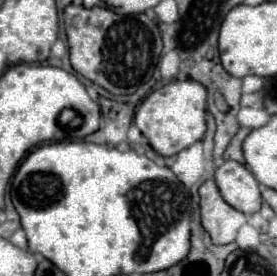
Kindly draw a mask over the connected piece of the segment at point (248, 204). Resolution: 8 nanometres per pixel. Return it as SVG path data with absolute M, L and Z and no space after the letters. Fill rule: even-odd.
M225 161L215 171L215 183L223 199L241 213L255 213L261 209L261 191L255 175L237 161Z

